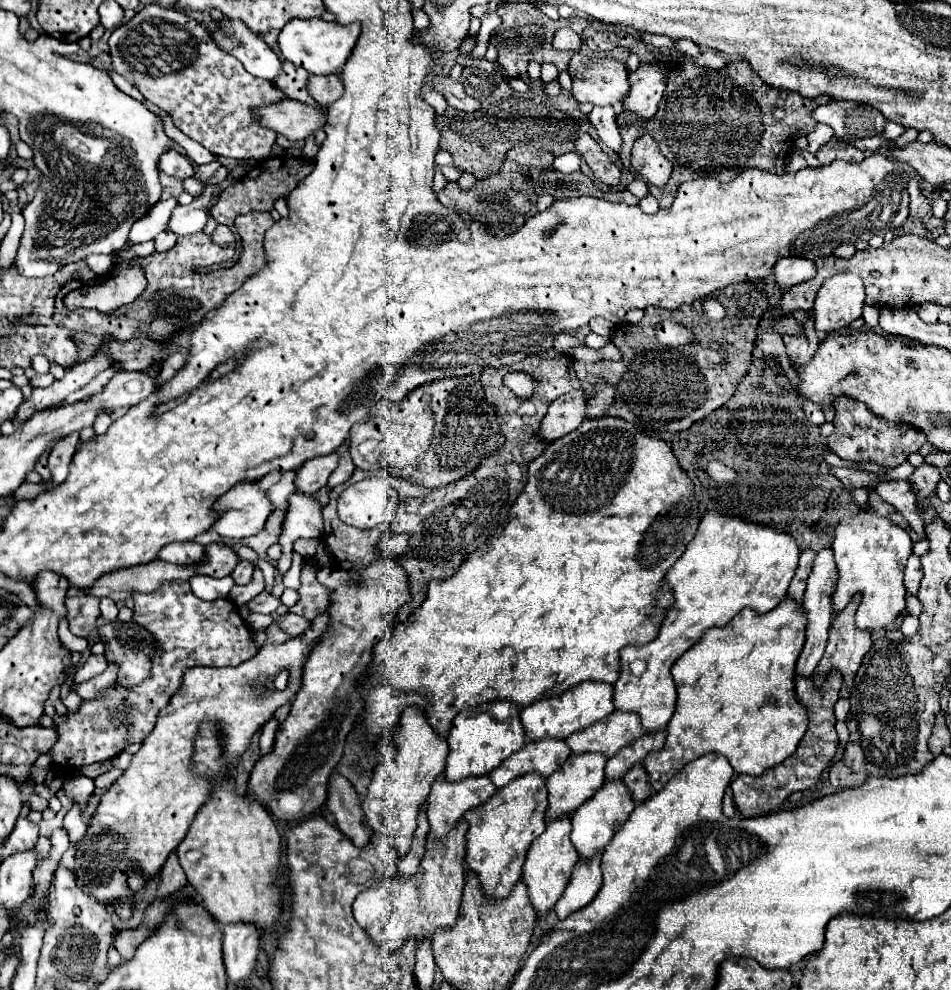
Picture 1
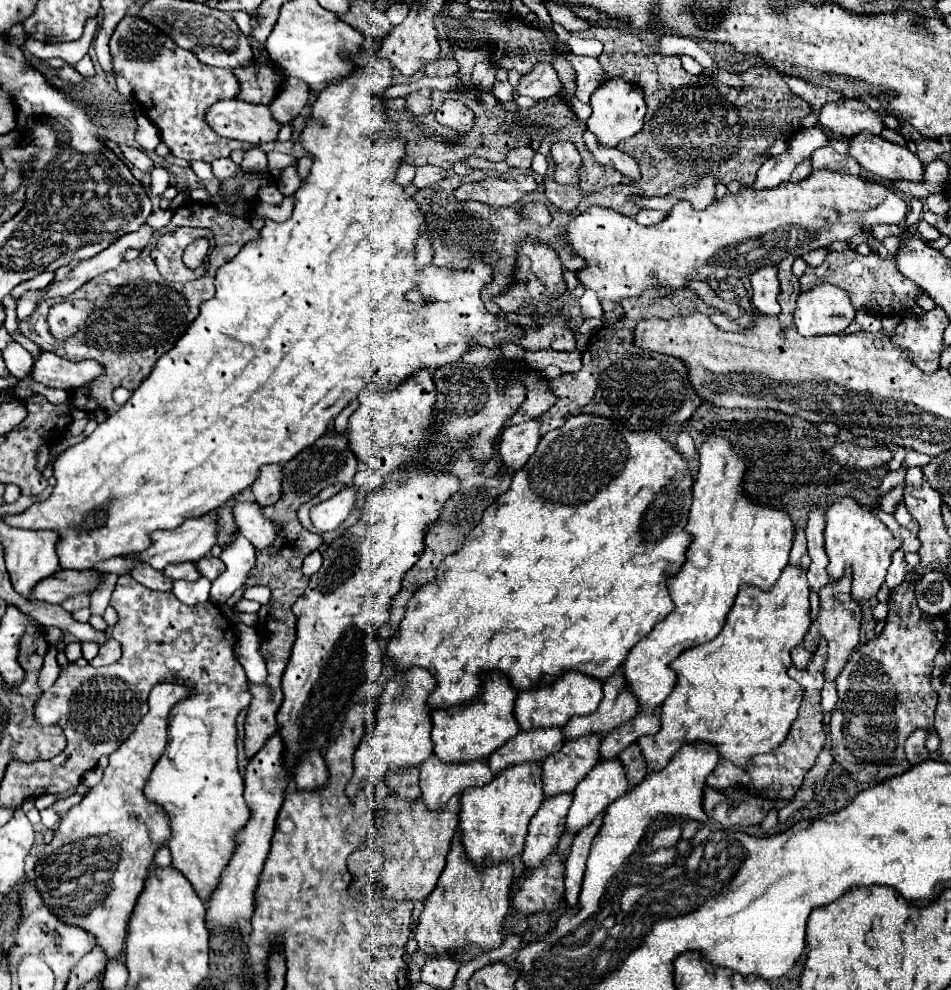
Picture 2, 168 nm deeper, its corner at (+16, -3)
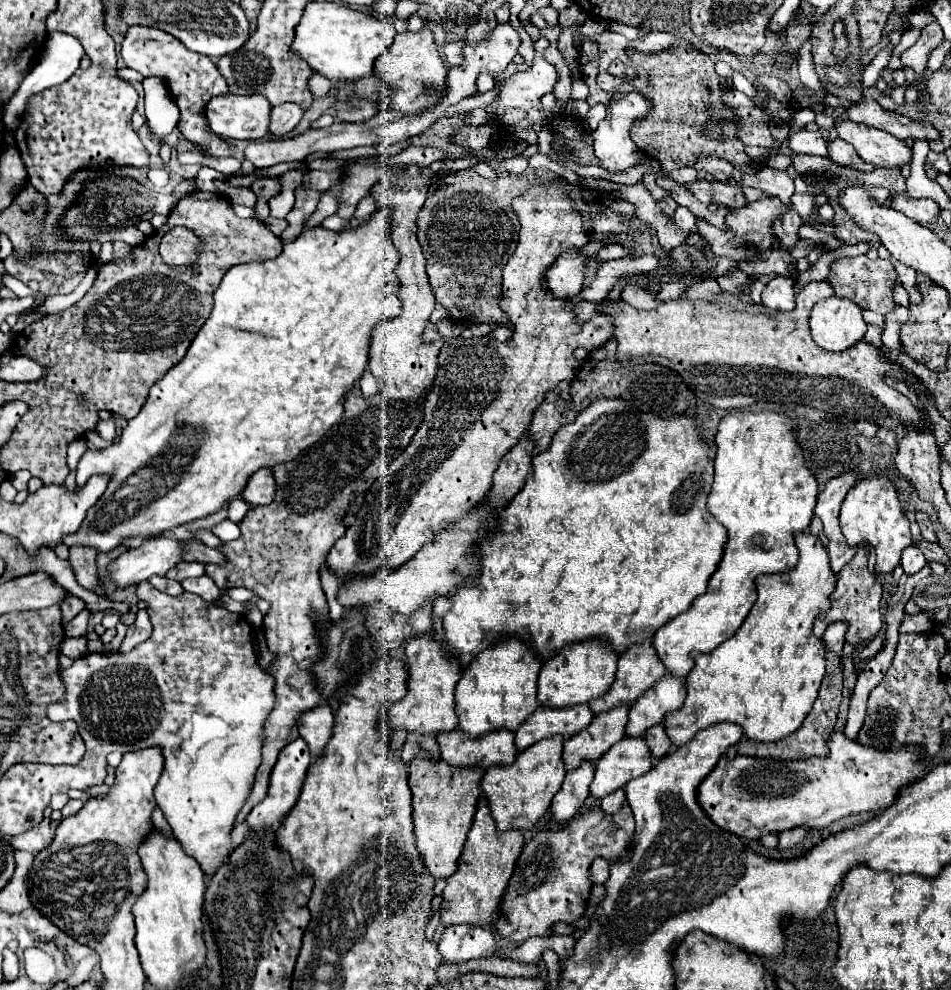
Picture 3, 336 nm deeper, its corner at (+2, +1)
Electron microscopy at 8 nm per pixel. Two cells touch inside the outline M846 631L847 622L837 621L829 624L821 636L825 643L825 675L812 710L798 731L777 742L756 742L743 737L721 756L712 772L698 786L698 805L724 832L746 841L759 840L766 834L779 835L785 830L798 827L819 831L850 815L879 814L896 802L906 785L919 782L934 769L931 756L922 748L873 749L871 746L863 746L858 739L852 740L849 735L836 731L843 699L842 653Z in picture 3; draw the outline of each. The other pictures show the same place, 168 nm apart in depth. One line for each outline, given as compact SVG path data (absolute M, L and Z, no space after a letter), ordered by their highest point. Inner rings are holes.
M837 621L829 624L823 636L821 636L825 643L825 675L812 710L806 715L798 731L790 734L787 738L777 740L777 742L756 742L743 737L740 742L737 742L725 752L727 757L734 758L738 755L745 755L760 758L774 758L775 760L805 760L813 758L813 756L822 757L828 755L827 743L829 742L830 736L836 731L836 726L839 724L838 713L840 703L843 699L842 653L846 631L848 631L847 622Z
M841 731L833 732L833 734L830 736L827 746L829 751L827 756L813 756L813 758L805 760L775 760L774 758L760 758L756 756L745 755L738 755L734 758L729 758L727 755L723 755L718 760L715 768L712 769L712 772L710 772L710 774L704 778L704 781L700 783L698 790L696 790L696 799L698 805L702 807L703 813L705 813L706 816L709 816L712 822L716 823L718 828L724 830L724 832L734 834L734 836L746 841L759 840L766 834L779 835L785 830L793 830L793 828L798 827L819 831L823 828L827 828L827 826L831 826L832 823L841 820L841 818L845 818L850 815L861 813L879 814L883 812L884 810L888 809L888 807L892 806L894 802L896 802L896 799L899 797L901 790L906 785L919 782L922 777L926 776L926 774L928 774L928 772L930 772L935 767L931 756L929 756L928 753L925 753L924 749L922 748L912 747L898 750L873 749L871 746L863 746L858 742L858 739L852 740L849 738L849 735L843 734Z

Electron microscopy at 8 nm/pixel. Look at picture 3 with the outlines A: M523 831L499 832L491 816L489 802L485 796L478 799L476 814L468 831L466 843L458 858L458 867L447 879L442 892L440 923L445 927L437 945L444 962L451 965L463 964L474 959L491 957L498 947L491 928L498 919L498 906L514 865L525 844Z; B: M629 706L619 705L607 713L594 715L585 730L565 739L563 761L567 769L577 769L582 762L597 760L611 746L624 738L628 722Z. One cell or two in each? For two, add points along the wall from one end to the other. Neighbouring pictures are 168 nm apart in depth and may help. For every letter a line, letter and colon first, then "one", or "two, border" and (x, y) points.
A: two, border (445, 927), (454, 923), (461, 923), (488, 926), (490, 928)
B: one

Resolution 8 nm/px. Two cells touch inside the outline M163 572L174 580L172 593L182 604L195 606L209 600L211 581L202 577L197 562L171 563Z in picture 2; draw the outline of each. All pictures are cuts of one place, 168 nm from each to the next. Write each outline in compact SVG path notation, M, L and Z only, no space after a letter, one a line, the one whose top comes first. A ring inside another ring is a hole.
M194 561L180 562L179 564L171 563L171 565L166 565L163 572L174 581L195 581L202 577L202 573L198 570L197 562Z
M200 577L195 581L176 580L173 582L172 593L182 604L195 606L209 600L211 581Z

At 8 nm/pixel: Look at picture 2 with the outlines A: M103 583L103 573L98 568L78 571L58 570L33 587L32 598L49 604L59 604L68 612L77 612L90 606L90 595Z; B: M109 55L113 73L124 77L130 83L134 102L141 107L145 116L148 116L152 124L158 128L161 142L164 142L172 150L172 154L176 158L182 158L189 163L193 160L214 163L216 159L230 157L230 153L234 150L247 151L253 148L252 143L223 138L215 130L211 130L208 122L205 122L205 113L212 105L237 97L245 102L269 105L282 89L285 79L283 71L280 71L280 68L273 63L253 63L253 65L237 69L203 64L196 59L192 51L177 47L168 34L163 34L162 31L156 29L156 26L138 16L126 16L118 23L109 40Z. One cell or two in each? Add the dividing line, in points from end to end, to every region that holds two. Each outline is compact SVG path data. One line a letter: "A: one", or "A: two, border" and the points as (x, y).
A: two, border (89, 595), (86, 593), (71, 595), (61, 605)
B: two, border (232, 69), (231, 71), (239, 84), (237, 96)

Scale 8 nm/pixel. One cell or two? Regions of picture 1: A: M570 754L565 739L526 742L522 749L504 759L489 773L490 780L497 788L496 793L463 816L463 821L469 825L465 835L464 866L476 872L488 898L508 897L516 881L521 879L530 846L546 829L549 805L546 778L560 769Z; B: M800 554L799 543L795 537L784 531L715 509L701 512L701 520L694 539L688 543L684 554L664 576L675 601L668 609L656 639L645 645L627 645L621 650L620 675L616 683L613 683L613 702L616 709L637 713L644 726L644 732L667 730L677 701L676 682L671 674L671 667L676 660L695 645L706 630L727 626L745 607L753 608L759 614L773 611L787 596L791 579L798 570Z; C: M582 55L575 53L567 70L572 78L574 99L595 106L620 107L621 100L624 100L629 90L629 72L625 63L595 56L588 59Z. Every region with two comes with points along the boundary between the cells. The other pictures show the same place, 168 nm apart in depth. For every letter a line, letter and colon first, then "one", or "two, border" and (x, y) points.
A: two, border (545, 778), (534, 771), (521, 774), (506, 785), (497, 788)
B: one
C: one

